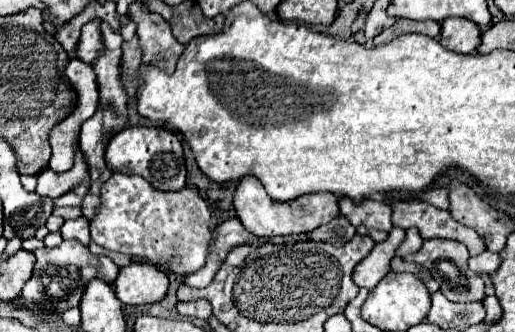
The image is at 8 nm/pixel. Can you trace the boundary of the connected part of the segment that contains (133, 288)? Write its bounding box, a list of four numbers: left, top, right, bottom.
[114,261,168,305]

